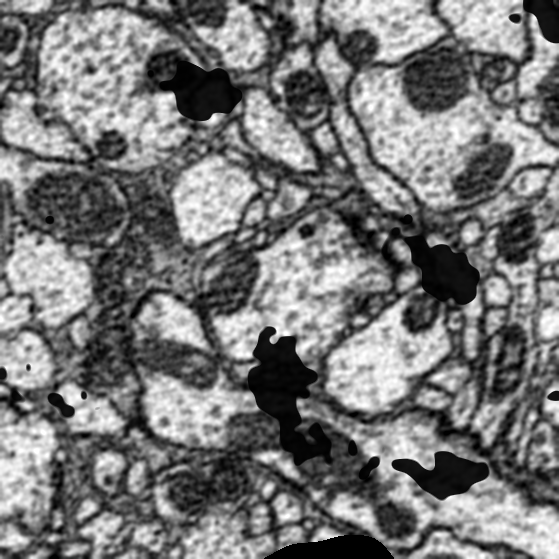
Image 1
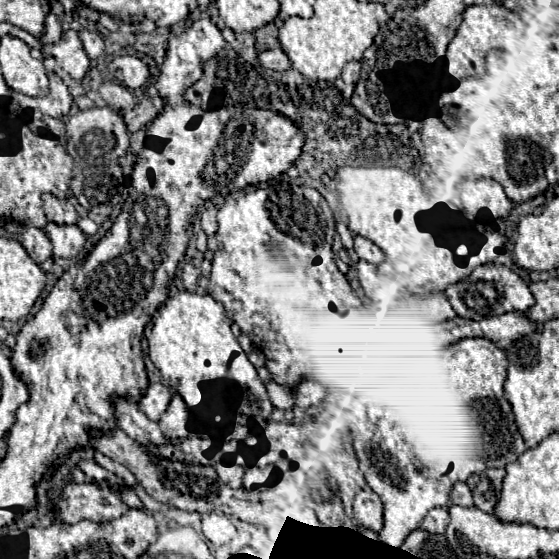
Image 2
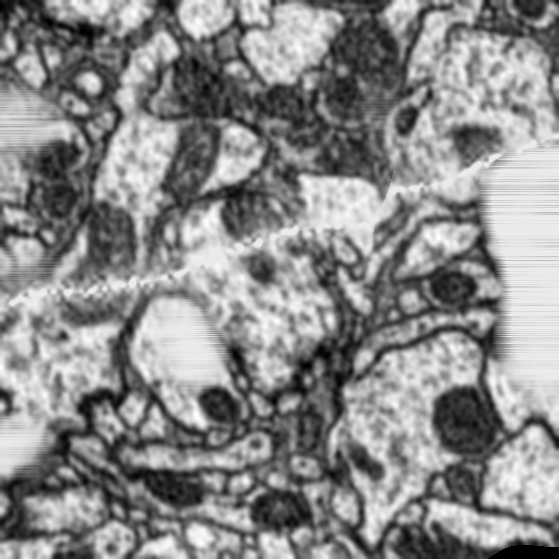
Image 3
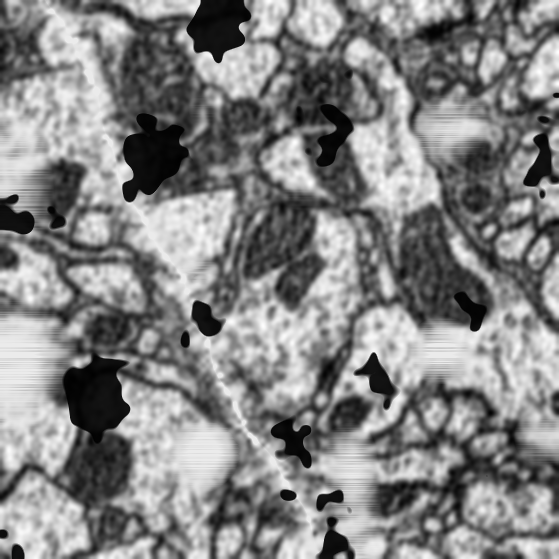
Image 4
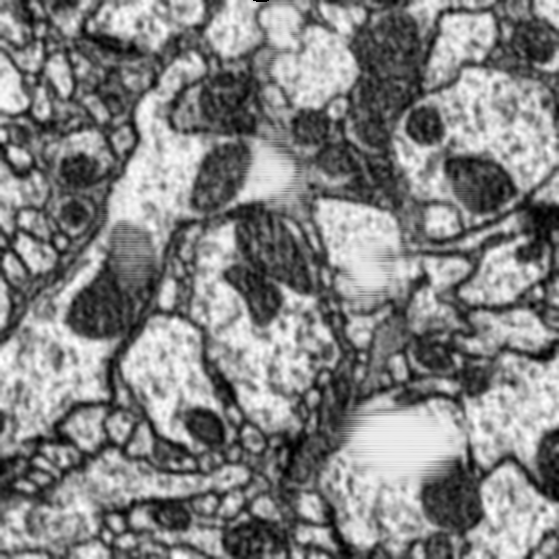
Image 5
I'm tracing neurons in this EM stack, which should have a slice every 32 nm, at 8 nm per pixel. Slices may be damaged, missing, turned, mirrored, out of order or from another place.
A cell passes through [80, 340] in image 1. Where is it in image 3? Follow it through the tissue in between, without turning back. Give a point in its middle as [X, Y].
[237, 69]

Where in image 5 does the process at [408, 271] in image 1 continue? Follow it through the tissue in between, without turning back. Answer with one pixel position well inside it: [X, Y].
[250, 439]

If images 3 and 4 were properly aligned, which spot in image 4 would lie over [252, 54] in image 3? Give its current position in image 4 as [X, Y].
[271, 67]

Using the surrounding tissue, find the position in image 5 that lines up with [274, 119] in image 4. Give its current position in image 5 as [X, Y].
[277, 131]

